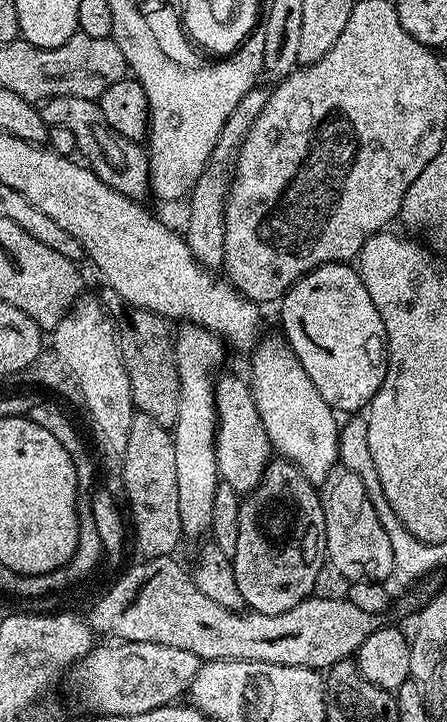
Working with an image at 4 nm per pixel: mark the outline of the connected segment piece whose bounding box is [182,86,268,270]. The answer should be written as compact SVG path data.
M260 86L252 88L246 94L246 98L242 98L242 102L238 102L238 106L234 106L230 118L226 118L226 122L218 134L218 142L212 151L211 160L208 161L203 174L198 178L198 182L186 200L186 205L188 204L188 229L183 229L182 235L197 262L209 270L220 270L224 266L224 251L226 250L224 206L228 202L232 187L236 153L239 152L244 139L248 137L250 126L254 126L258 114L262 114L268 101L268 92L262 88Z

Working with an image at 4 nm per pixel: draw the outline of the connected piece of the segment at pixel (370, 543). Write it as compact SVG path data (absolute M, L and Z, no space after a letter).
M337 466L324 479L324 483L319 485L318 491L324 515L324 548L327 563L329 560L348 582L353 580L387 581L387 576L391 577L394 573L394 550L390 550L390 538L386 538L386 530L378 514L374 514L374 506L370 506L366 486L362 486L358 474L346 470L343 466Z

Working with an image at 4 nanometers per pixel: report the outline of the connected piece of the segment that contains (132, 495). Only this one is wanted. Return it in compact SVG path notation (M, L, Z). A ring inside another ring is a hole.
M136 412L130 422L130 438L126 442L124 464L124 496L132 515L130 532L136 535L136 548L145 560L172 556L184 536L182 518L178 514L178 474L174 467L172 433L146 414Z

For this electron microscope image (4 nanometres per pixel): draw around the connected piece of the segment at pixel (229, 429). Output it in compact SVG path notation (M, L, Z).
M221 375L215 381L216 389L216 461L221 481L241 494L253 492L273 455L266 426L258 418L258 406L254 406L252 390L247 379Z

